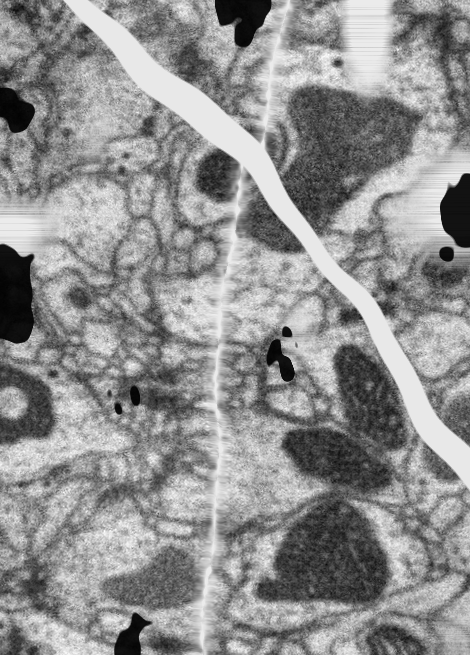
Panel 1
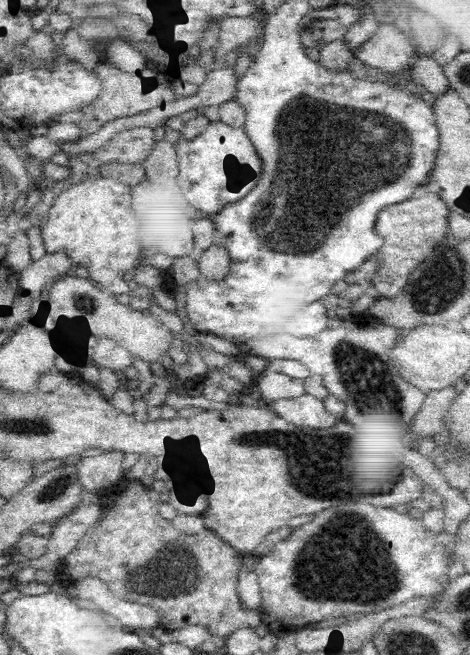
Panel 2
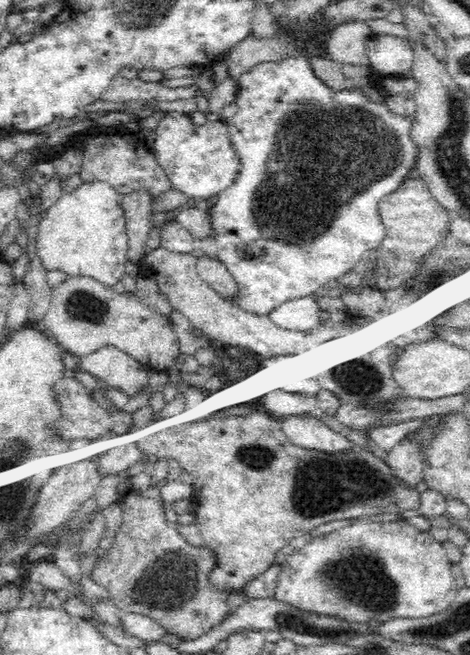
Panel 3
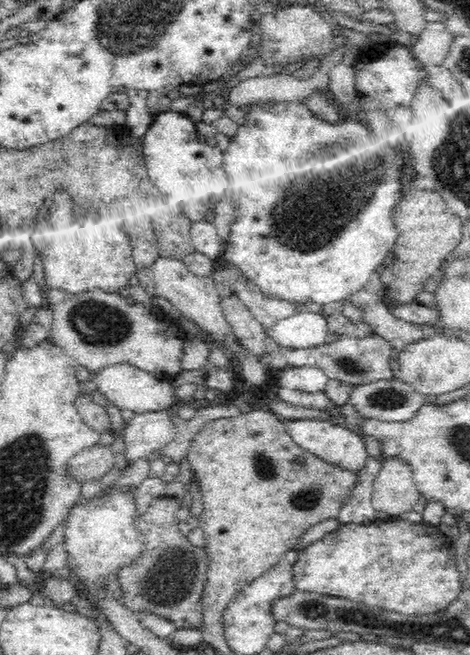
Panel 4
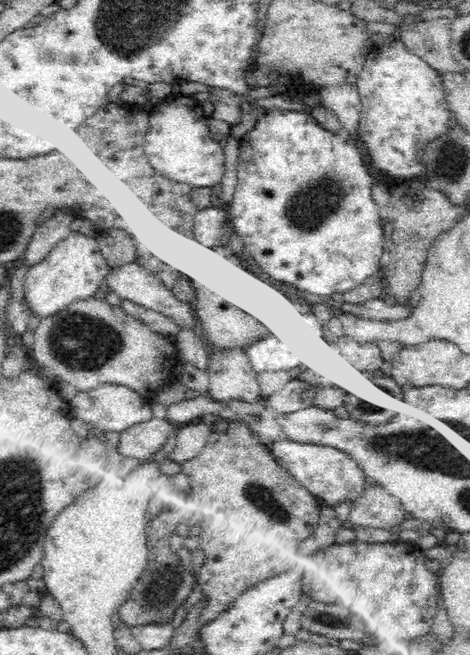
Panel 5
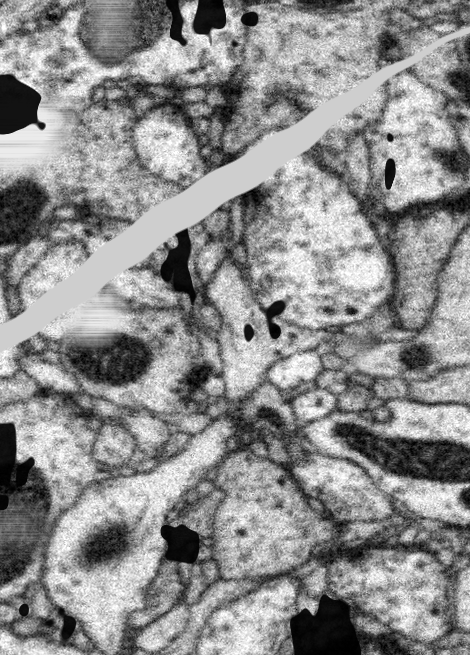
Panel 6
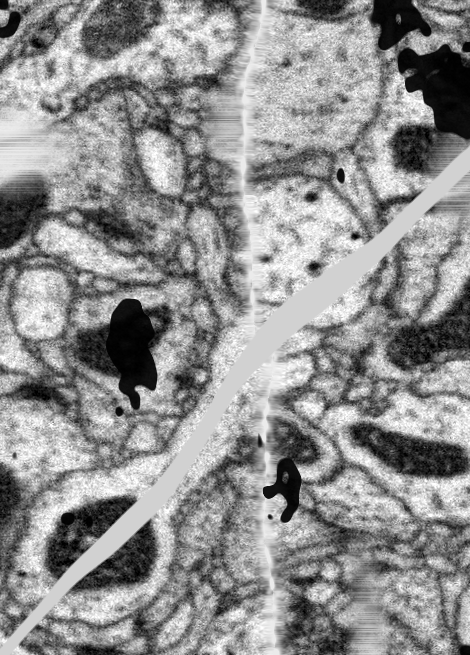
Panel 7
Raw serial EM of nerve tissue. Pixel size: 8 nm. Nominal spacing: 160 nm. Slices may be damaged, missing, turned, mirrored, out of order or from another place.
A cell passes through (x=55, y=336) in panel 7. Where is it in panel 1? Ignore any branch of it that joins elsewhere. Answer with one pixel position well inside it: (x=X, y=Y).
(x=90, y=213)

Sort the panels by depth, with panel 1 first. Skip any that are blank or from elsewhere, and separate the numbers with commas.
1, 2, 3, 4, 5, 6, 7

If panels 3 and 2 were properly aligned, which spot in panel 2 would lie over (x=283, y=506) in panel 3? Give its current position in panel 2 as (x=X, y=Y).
(x=279, y=496)

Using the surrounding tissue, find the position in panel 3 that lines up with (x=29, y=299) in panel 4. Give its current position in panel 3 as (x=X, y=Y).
(x=20, y=294)

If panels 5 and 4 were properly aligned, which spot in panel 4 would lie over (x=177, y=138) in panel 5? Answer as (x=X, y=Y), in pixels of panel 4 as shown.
(x=168, y=152)

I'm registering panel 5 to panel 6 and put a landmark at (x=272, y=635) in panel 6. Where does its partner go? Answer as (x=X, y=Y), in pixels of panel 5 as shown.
(x=271, y=635)

